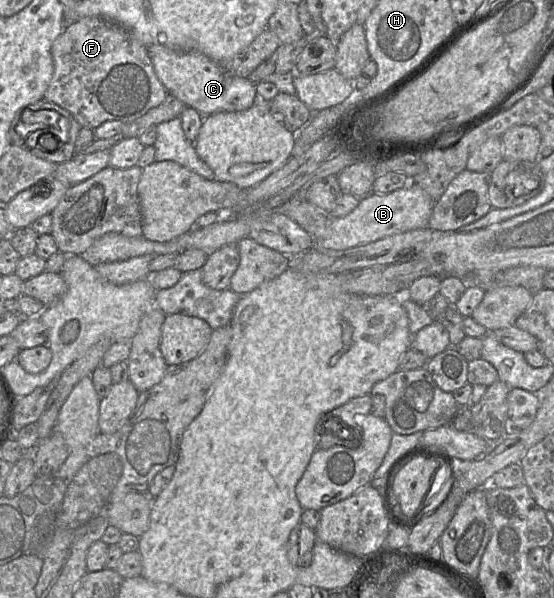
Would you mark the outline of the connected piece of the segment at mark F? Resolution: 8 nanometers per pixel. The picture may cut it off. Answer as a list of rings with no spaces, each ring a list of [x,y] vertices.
[[[98,17],[82,18],[72,24],[67,25],[60,36],[53,42],[51,47],[51,55],[54,64],[54,73],[48,88],[44,93],[44,100],[52,102],[61,108],[67,110],[82,128],[96,129],[107,121],[120,121],[123,123],[131,123],[139,117],[146,114],[149,110],[158,107],[170,98],[167,90],[159,81],[155,74],[154,67],[149,56],[148,49],[140,41],[134,38],[131,33],[122,26]]]

